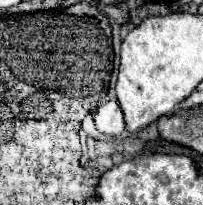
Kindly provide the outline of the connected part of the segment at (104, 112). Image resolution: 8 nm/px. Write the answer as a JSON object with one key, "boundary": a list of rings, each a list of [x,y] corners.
{"boundary":[[[108,101],[100,105],[98,111],[94,113],[94,121],[96,121],[96,129],[106,135],[120,135],[126,127],[118,101]]]}

